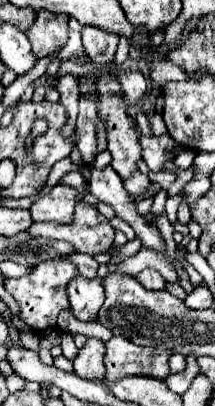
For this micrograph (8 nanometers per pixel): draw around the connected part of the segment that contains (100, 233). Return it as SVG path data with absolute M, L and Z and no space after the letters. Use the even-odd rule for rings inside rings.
M79 202L75 206L75 218L71 224L33 224L27 232L51 240L67 240L77 248L77 252L91 256L107 252L115 234L109 220L87 202Z

